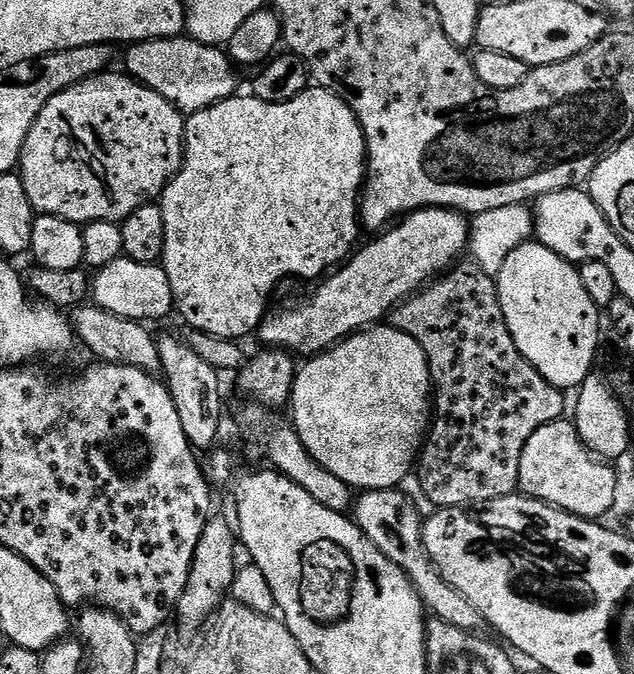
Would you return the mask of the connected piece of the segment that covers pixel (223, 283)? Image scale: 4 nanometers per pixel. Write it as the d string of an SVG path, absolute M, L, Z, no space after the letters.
M309 86L305 92L298 94L298 98L281 104L262 102L251 94L237 94L228 100L219 100L214 106L203 108L200 112L191 113L184 125L184 166L164 187L163 194L158 198L162 222L166 222L162 266L166 270L166 278L170 278L172 302L178 316L180 312L181 318L189 324L189 329L214 334L218 338L240 342L243 341L243 336L248 336L251 332L253 335L269 311L268 299L271 298L272 291L287 276L301 276L304 280L315 281L349 259L350 253L357 247L356 234L362 230L358 209L367 174L368 151L362 126L348 103L324 88Z

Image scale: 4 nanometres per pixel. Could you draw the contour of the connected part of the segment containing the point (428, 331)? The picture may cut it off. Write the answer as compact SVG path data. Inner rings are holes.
M457 263L399 305L391 313L390 324L410 334L422 346L432 375L434 419L418 457L420 488L425 498L436 508L466 508L513 495L520 486L522 450L526 450L526 442L530 442L534 430L542 430L542 426L565 415L565 393L542 378L518 350L502 314L495 279L474 263Z

